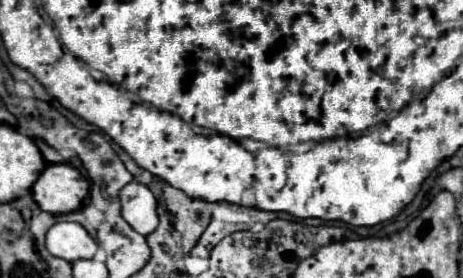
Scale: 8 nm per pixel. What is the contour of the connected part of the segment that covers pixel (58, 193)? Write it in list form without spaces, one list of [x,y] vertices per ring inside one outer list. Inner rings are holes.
[[[47,164],[33,184],[33,198],[49,214],[67,214],[81,208],[89,182],[71,164]]]

